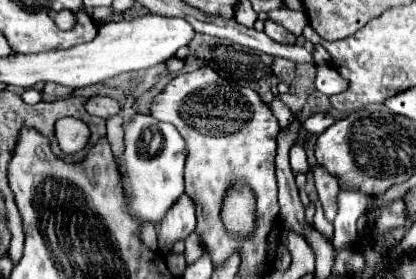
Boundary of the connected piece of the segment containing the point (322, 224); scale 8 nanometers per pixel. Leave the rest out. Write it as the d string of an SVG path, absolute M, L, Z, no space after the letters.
M316 197L316 199L310 199L310 203L314 203L316 207L316 213L314 217L314 228L325 235L325 237L333 237L333 223L329 222L325 219L322 205L320 204L320 201Z

